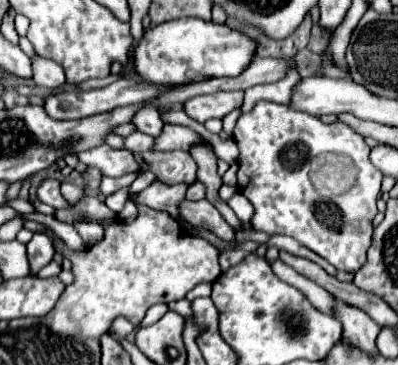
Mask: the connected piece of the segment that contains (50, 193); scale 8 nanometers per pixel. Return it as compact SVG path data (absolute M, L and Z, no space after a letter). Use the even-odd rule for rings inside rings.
M46 180L40 188L38 188L38 200L44 204L50 204L58 210L68 210L72 208L70 202L66 202L60 194L60 182L58 180Z

